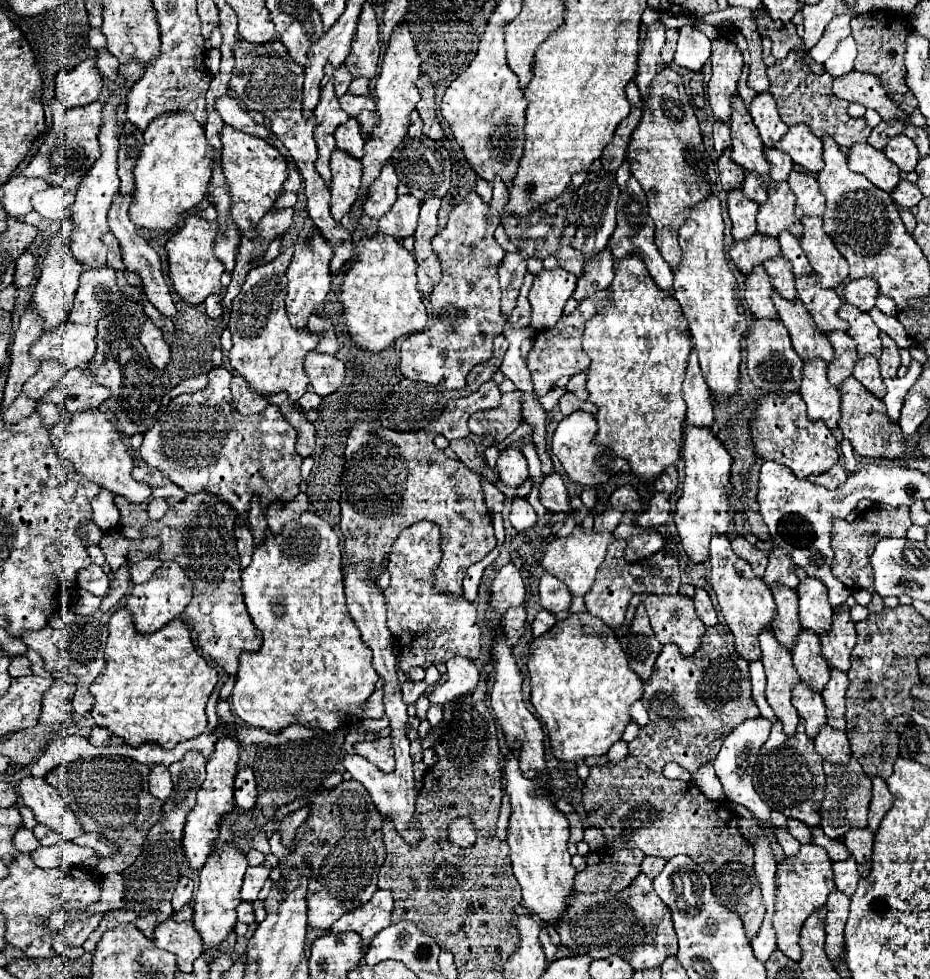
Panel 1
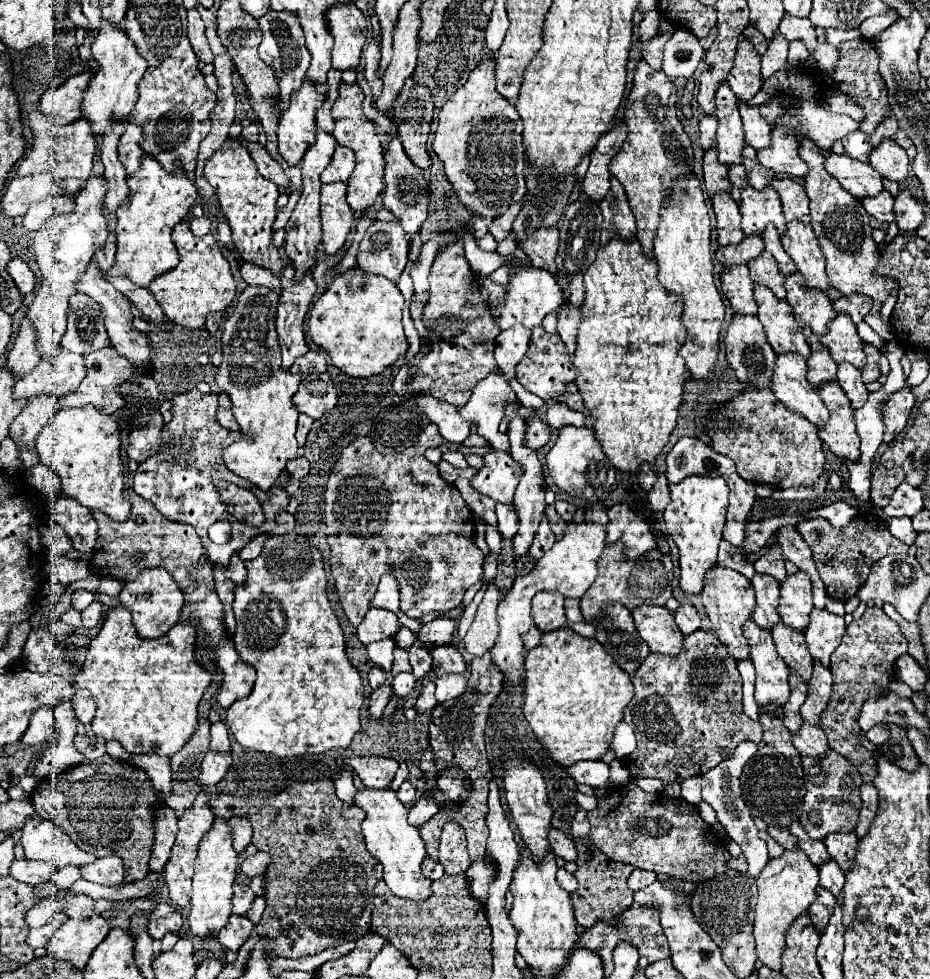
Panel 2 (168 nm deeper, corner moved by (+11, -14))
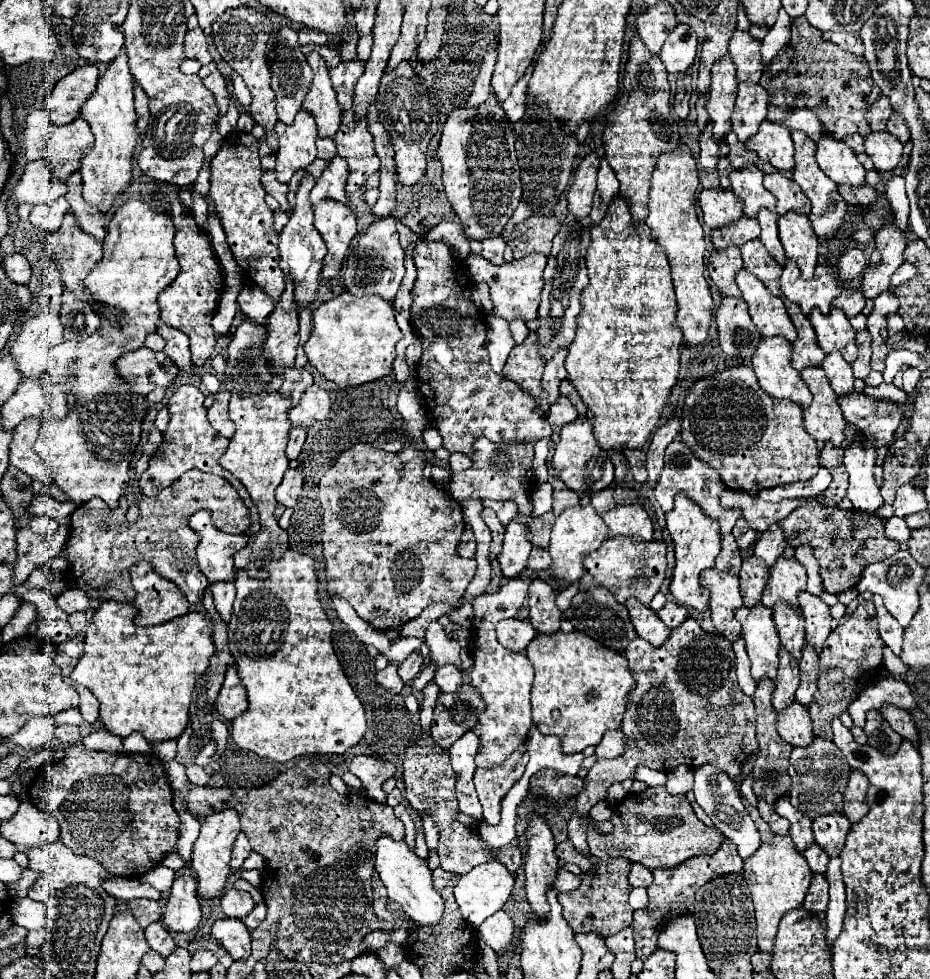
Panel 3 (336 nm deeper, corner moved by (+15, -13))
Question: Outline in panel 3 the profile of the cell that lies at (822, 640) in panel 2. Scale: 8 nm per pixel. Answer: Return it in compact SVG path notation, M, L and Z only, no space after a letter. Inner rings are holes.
M802 593L798 597L800 603L800 611L802 617L806 621L806 641L814 645L814 649L820 653L824 647L826 637L832 631L832 615L830 615L830 607L816 595L810 593Z

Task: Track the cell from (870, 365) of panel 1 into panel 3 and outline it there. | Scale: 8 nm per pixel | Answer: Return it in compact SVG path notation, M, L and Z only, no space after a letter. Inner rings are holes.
M830 353L826 355L822 369L826 371L832 389L836 391L838 397L850 395L854 391L854 375L852 375L852 365L844 361L840 353Z

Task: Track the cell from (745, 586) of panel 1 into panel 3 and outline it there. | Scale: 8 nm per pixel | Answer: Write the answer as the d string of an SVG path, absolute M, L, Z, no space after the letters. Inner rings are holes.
M708 569L702 575L702 585L710 589L710 613L716 629L730 643L734 643L736 639L740 639L740 623L736 621L734 611L742 607L738 577L732 573Z

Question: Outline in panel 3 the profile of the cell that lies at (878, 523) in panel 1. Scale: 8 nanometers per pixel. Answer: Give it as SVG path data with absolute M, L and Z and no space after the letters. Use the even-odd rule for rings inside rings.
M808 501L810 505L798 507L792 511L786 519L780 521L780 527L784 531L786 543L792 547L808 543L820 563L820 575L822 575L822 585L824 591L828 593L842 593L846 589L856 587L860 581L860 575L864 567L870 563L882 561L892 557L900 545L896 541L886 539L884 535L884 521L878 515L868 515L864 511L842 511L836 507L824 507L816 505L814 501Z

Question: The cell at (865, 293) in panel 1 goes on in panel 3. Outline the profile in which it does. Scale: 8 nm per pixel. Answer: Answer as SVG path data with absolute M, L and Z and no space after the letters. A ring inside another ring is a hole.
M850 289L850 291L838 295L838 297L832 301L832 307L842 309L848 319L854 317L854 315L858 315L858 313L864 309L864 305L866 305L866 299L864 299L864 295L862 295L858 289Z

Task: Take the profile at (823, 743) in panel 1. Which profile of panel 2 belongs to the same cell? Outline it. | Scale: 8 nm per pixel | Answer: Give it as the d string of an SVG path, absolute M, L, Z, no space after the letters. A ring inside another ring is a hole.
M802 722L800 730L796 734L792 734L792 744L798 748L798 752L808 754L812 758L820 758L828 750L828 740L826 740L822 728L808 724L808 722Z

